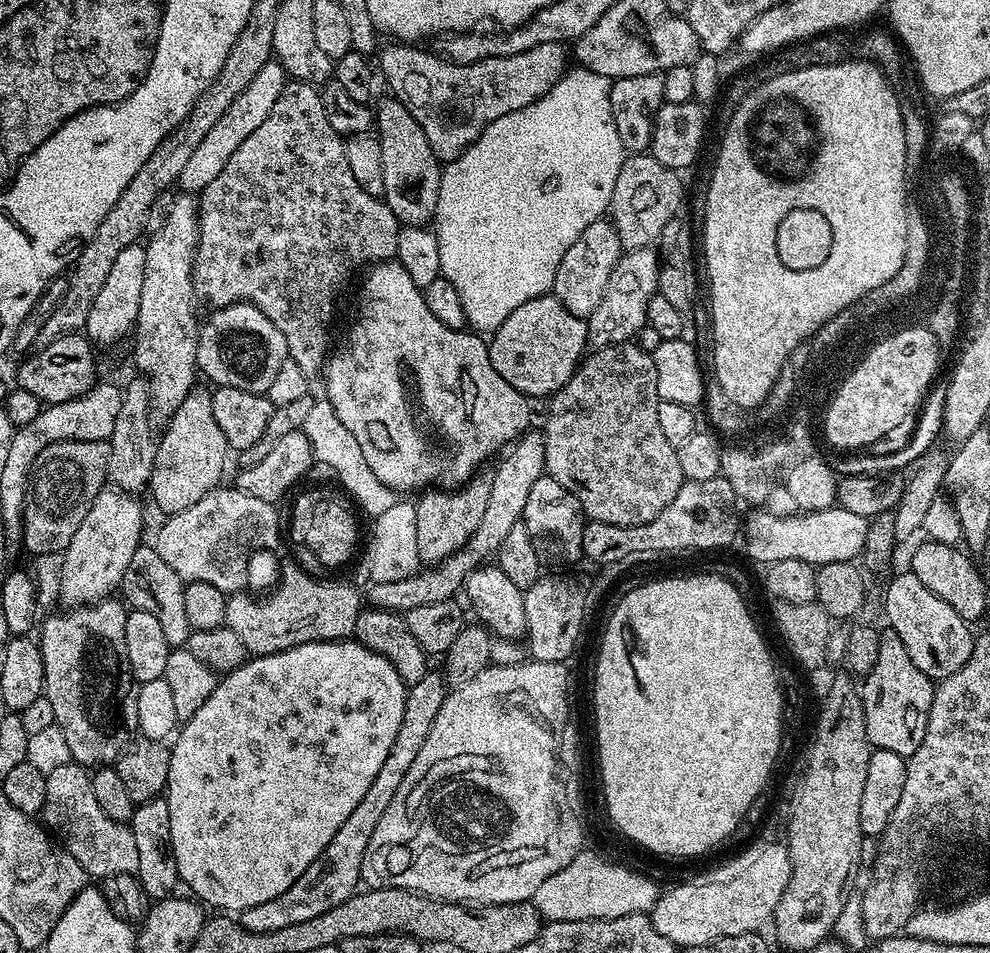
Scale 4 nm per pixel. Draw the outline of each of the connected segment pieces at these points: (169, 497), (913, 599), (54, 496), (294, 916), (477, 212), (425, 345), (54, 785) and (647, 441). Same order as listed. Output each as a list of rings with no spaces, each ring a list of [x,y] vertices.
[[[192,391],[165,428],[164,437],[161,435],[156,445],[150,493],[164,514],[171,514],[194,506],[198,498],[206,498],[218,487],[230,449],[222,430],[218,430],[218,422],[214,422],[214,406],[207,391]]]
[[[904,570],[889,582],[884,592],[884,612],[888,615],[887,627],[902,638],[902,646],[906,646],[906,654],[910,654],[914,666],[933,682],[944,680],[954,670],[962,670],[966,658],[970,658],[974,632],[968,629],[971,628],[969,621],[954,614],[953,608],[946,606],[938,594],[926,590],[911,570]]]
[[[63,440],[46,446],[30,477],[28,499],[24,501],[23,547],[28,547],[36,556],[48,556],[51,552],[63,553],[64,549],[70,546],[70,538],[74,538],[78,526],[82,526],[82,518],[90,514],[94,498],[98,498],[98,494],[105,491],[109,462],[110,446],[107,440]]]
[[[429,670],[422,682],[407,689],[402,724],[398,726],[398,734],[394,737],[394,746],[390,746],[390,754],[386,754],[386,762],[382,762],[382,767],[378,769],[374,782],[370,782],[370,790],[366,790],[362,802],[354,806],[350,818],[346,818],[338,834],[330,838],[326,850],[322,850],[322,854],[318,854],[318,858],[310,862],[310,866],[296,879],[294,886],[286,890],[286,894],[278,894],[278,898],[270,898],[270,902],[250,906],[245,912],[239,913],[238,923],[243,928],[254,934],[282,930],[285,926],[294,926],[298,922],[307,922],[310,918],[318,918],[318,914],[326,914],[326,910],[334,910],[334,906],[356,895],[362,884],[360,867],[366,854],[366,846],[370,842],[370,834],[374,834],[374,826],[378,826],[382,814],[386,814],[390,798],[398,794],[398,786],[402,786],[402,778],[406,778],[406,770],[410,770],[408,760],[418,758],[418,750],[422,750],[422,742],[426,742],[426,734],[430,734],[430,726],[434,726],[434,718],[438,710],[442,710],[442,702],[449,694],[450,688],[445,677],[437,672]]]
[[[573,67],[565,71],[563,78],[542,99],[490,122],[490,126],[482,130],[482,134],[462,155],[443,165],[434,221],[434,231],[438,238],[440,275],[450,281],[456,293],[460,295],[460,305],[469,329],[480,334],[491,334],[502,326],[502,322],[506,322],[506,318],[518,305],[551,293],[554,274],[558,274],[558,262],[562,262],[562,254],[566,254],[566,250],[574,246],[578,234],[582,234],[582,230],[586,230],[590,222],[601,219],[609,211],[614,194],[614,182],[618,182],[618,170],[622,170],[626,159],[624,147],[618,138],[618,126],[614,126],[614,114],[610,110],[611,89],[612,85],[607,76],[594,74],[589,68]]]
[[[393,258],[384,261],[383,264],[375,265],[364,278],[364,289],[360,292],[360,317],[353,322],[344,349],[337,356],[335,353],[326,364],[326,377],[328,376],[326,398],[334,406],[334,414],[338,414],[342,426],[346,426],[346,430],[350,430],[350,434],[354,434],[363,456],[366,457],[367,465],[374,472],[374,478],[378,478],[378,482],[382,482],[393,492],[403,494],[403,492],[416,491],[419,493],[421,490],[431,488],[436,490],[463,488],[481,471],[480,464],[486,463],[503,444],[511,445],[529,431],[531,424],[528,423],[532,420],[532,412],[528,409],[529,397],[514,390],[514,386],[510,386],[510,382],[506,382],[506,378],[502,378],[502,374],[498,374],[498,370],[494,370],[494,362],[490,362],[488,344],[483,335],[472,330],[442,326],[442,322],[438,322],[438,318],[434,318],[434,314],[430,314],[424,301],[423,291],[418,286],[414,286],[410,274],[406,274],[406,270],[400,265],[399,260]]]
[[[73,762],[46,773],[46,802],[42,820],[64,851],[76,859],[78,866],[82,866],[89,877],[103,878],[119,872],[135,874],[138,870],[138,849],[134,846],[132,829],[128,824],[114,822],[114,818],[108,817],[102,806],[98,806],[87,767]]]
[[[636,342],[611,344],[609,348],[598,348],[591,354],[593,356],[585,355],[583,357],[582,363],[570,378],[570,382],[566,382],[566,386],[551,397],[550,403],[552,405],[548,408],[548,421],[542,425],[545,446],[544,470],[547,475],[554,478],[554,482],[566,486],[566,490],[570,490],[570,494],[574,494],[574,498],[578,498],[580,509],[584,511],[588,520],[610,522],[618,526],[645,524],[658,518],[658,514],[662,514],[662,510],[666,510],[666,506],[670,506],[670,502],[674,502],[674,494],[678,494],[678,490],[685,482],[682,466],[678,466],[676,448],[670,446],[670,442],[666,442],[666,438],[662,435],[662,429],[658,426],[656,404],[661,399],[658,394],[658,374],[654,370],[654,358],[647,347],[645,349],[639,348]]]

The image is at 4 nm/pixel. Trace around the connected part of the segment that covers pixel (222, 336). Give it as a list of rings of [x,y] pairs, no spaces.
[[[231,304],[229,308],[219,308],[211,313],[208,321],[203,321],[196,342],[196,367],[213,380],[213,385],[221,388],[237,388],[247,392],[267,393],[270,381],[278,374],[282,362],[288,359],[286,338],[282,338],[282,330],[262,314],[253,304]]]

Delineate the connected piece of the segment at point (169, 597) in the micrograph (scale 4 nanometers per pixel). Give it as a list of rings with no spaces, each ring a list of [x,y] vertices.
[[[141,543],[130,557],[130,566],[126,566],[126,574],[122,585],[123,599],[132,608],[146,610],[157,620],[166,642],[172,649],[185,647],[188,635],[193,632],[190,622],[186,622],[186,598],[184,597],[185,581],[181,580],[166,562],[162,562],[162,554],[151,543]]]

